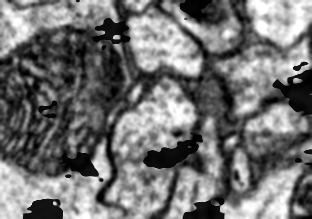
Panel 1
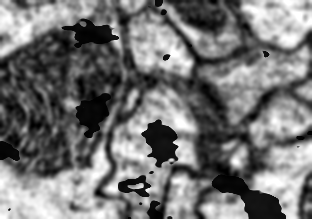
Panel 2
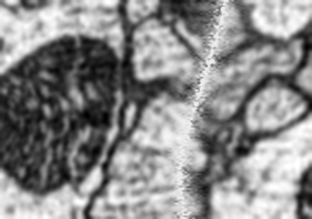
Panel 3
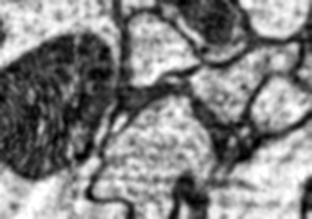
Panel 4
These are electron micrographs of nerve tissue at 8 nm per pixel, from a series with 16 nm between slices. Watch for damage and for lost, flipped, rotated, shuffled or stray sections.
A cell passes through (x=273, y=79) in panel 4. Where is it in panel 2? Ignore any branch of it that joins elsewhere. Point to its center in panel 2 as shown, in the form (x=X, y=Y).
(x=283, y=119)

